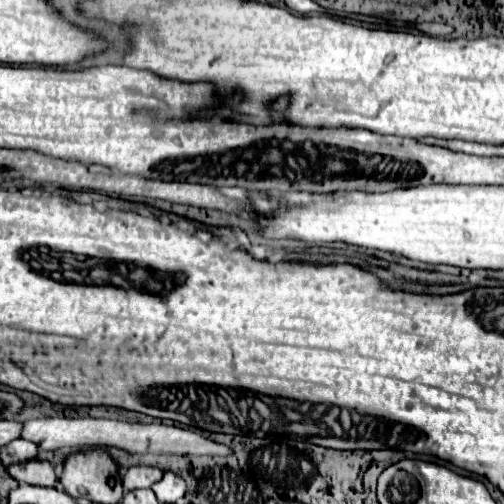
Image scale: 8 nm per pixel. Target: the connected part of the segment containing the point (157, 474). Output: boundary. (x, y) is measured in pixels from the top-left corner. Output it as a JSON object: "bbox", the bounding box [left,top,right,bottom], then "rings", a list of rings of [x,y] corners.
{"bbox":[124,465,164,491],"rings":[[[138,465],[138,467],[130,467],[124,473],[124,487],[128,491],[132,489],[146,489],[152,487],[156,481],[160,481],[164,475],[162,469],[158,467],[146,467],[146,465]]]}

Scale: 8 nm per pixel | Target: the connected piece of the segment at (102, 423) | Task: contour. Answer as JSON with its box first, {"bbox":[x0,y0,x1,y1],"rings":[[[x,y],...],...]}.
{"bbox":[22,417,232,455],"rings":[[[44,417],[32,419],[24,423],[22,437],[26,441],[36,443],[44,451],[56,451],[62,447],[68,449],[84,449],[84,447],[118,447],[128,451],[130,455],[138,453],[154,453],[154,455],[232,455],[228,445],[210,441],[202,437],[196,429],[184,429],[174,425],[144,425],[144,423],[126,423],[114,419],[94,419],[94,417],[78,417],[78,419],[60,419],[60,417]]]}

